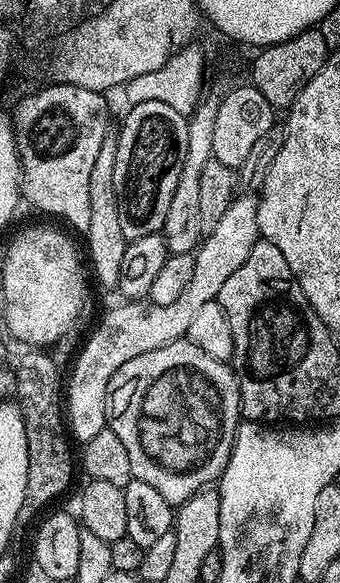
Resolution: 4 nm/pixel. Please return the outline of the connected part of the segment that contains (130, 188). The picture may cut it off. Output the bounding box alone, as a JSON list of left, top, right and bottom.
[114,101,188,241]

